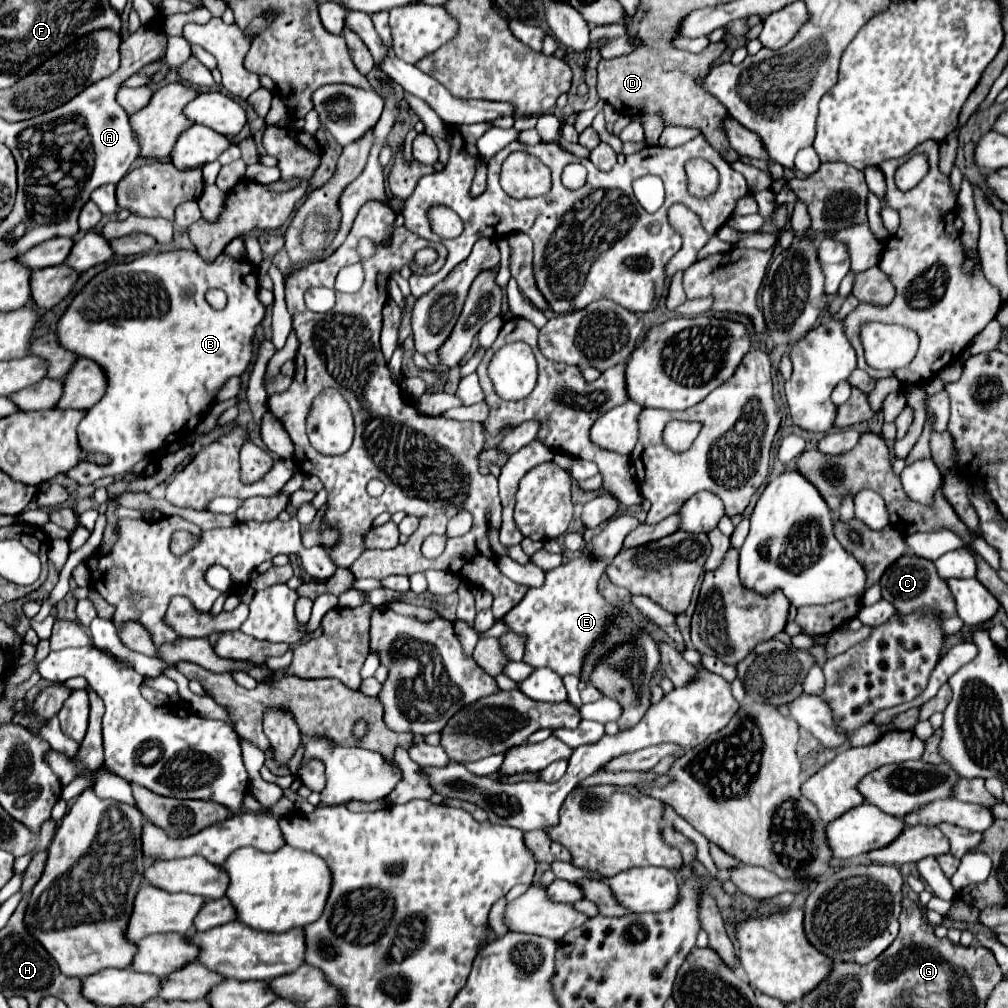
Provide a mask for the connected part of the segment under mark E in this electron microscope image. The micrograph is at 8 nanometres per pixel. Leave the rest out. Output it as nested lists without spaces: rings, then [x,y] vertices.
[[[589,550],[581,552],[581,558],[571,561],[570,568],[555,568],[545,574],[545,584],[529,588],[521,604],[517,604],[503,620],[513,632],[527,636],[523,662],[535,668],[551,668],[559,676],[581,676],[585,658],[591,648],[605,640],[615,616],[623,612],[621,606],[609,604],[598,590],[598,582],[609,560],[595,558]]]

